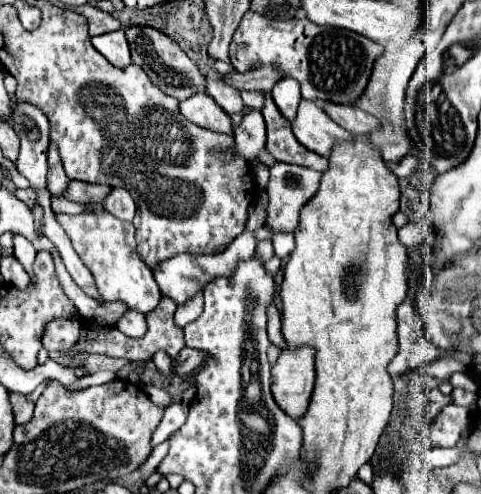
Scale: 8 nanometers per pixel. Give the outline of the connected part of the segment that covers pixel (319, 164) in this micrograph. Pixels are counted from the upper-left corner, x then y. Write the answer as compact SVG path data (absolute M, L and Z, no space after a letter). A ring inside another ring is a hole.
M265 94L263 118L267 124L267 150L275 160L307 166L317 172L327 170L327 164L329 164L327 158L307 150L305 146L301 146L297 142L297 138L293 136L291 124L281 116L281 112L277 110L277 106L269 94Z

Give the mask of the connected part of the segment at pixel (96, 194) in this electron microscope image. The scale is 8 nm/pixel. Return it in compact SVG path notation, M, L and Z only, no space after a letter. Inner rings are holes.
M71 180L69 188L65 192L65 198L73 200L73 202L79 202L79 204L97 204L97 202L103 202L109 196L109 192L111 192L109 186Z

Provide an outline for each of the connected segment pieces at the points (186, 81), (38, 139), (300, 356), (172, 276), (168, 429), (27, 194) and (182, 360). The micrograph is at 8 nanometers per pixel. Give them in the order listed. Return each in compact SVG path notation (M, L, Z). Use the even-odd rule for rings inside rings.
M127 28L127 42L131 48L131 60L141 66L149 80L155 82L157 88L161 88L165 94L175 96L177 100L191 98L193 94L203 94L205 92L205 76L197 68L197 64L175 44L175 40L169 40L163 32L155 32L155 28Z
M25 102L15 104L13 130L21 140L17 160L19 172L31 182L31 188L45 188L47 182L47 148L49 148L49 120L47 116Z
M303 346L295 352L287 348L271 368L271 394L279 408L293 420L299 420L307 412L315 384L315 356L311 346Z
M245 230L221 254L207 254L207 256L205 254L179 254L179 256L173 256L169 260L159 262L159 266L153 268L153 274L155 274L155 280L161 288L161 294L171 296L177 304L183 304L191 296L195 296L195 292L199 292L205 284L209 284L211 280L215 280L219 276L231 276L239 260L251 258L251 254L255 252L255 246L257 246L257 242L253 238L253 232Z
M183 402L181 404L171 404L165 410L165 416L163 416L159 428L153 434L153 446L165 442L173 432L177 432L185 418L187 418L187 404L183 404Z
M17 189L14 195L23 202L23 204L27 204L31 210L35 208L35 202L37 202L37 194L33 192L33 189Z
M183 348L179 352L179 356L173 360L173 366L175 366L175 374L179 376L185 376L189 372L193 372L195 368L199 368L205 360L205 354L203 352L197 352L195 348Z

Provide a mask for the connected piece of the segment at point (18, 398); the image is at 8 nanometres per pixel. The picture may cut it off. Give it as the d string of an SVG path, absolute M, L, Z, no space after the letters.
M11 394L11 404L13 404L13 412L15 412L15 422L17 424L27 424L33 418L35 404L29 402L23 394Z

